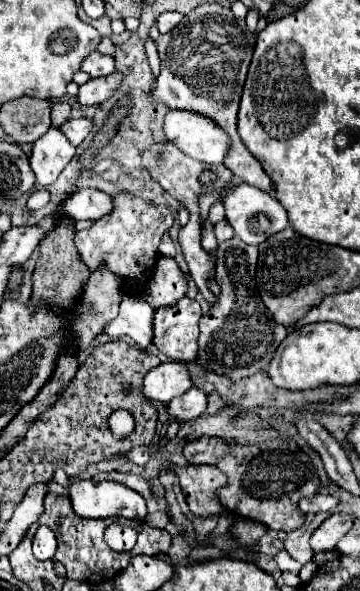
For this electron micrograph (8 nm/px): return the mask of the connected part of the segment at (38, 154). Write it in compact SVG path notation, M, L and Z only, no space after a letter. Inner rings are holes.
M49 128L45 136L41 136L33 144L31 164L33 172L37 176L39 186L49 186L57 180L57 176L63 172L63 168L73 160L75 146L69 144L67 136L63 136L61 130Z

